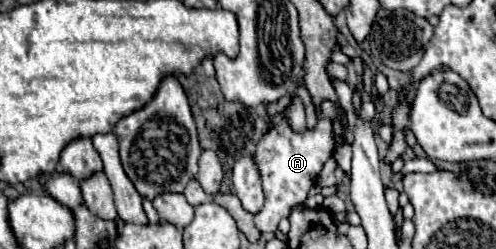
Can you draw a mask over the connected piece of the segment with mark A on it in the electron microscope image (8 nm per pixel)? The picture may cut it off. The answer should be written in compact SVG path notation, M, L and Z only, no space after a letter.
M324 100L316 108L316 118L318 124L316 128L306 132L294 132L288 124L288 120L282 120L274 124L266 134L256 144L254 152L254 162L258 164L262 188L264 188L264 206L258 214L254 214L254 224L256 228L262 228L262 232L276 232L278 222L290 214L290 208L294 204L300 204L306 200L310 186L316 184L318 172L322 170L324 162L334 154L336 148L336 136L334 136L334 120L342 118L342 136L348 130L348 120L346 120L346 110L340 106L340 102Z

